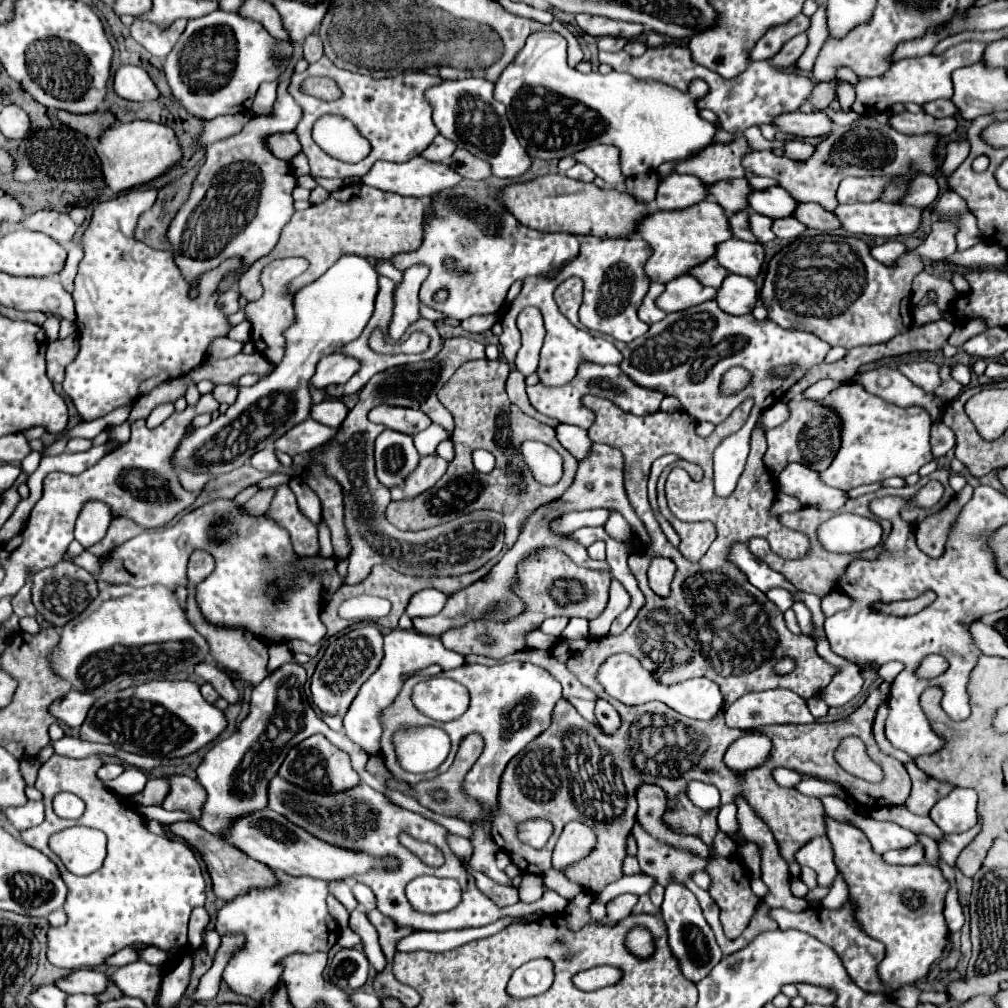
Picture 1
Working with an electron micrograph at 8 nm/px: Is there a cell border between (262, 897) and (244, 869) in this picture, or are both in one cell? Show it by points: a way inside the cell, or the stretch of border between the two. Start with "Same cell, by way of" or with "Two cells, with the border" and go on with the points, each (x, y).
Two cells, with the border (227, 902), (230, 902), (232, 899), (235, 899), (236, 895), (242, 894), (244, 891), (249, 891), (251, 888), (273, 887), (277, 881), (276, 872)

